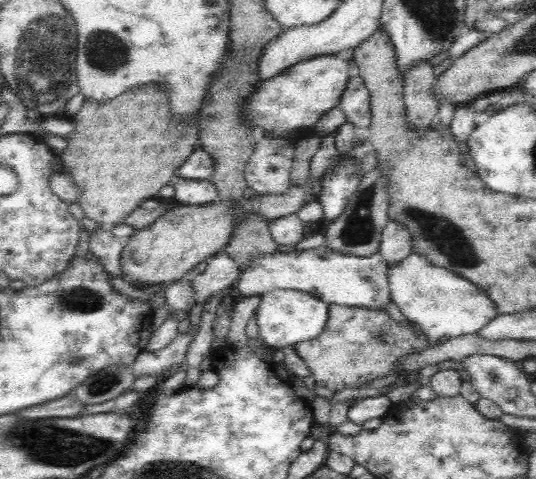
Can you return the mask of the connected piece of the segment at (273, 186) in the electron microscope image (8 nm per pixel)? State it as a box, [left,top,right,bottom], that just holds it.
[244,136,293,194]

